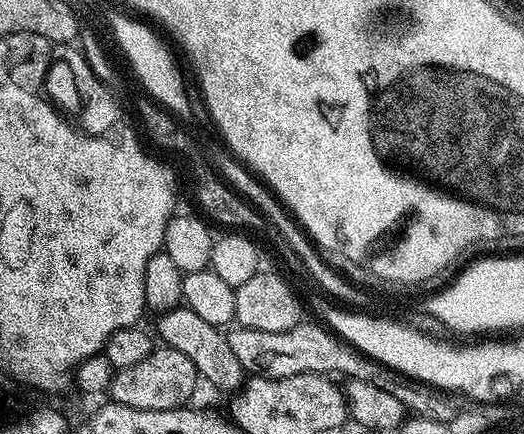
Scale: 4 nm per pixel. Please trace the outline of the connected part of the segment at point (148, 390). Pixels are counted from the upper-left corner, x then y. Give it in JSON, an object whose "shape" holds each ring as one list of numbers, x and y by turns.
{"shape":[[158,346,147,359,115,371,108,396,111,401,133,410,170,411,185,407,199,382,198,371,186,354,174,348]]}

